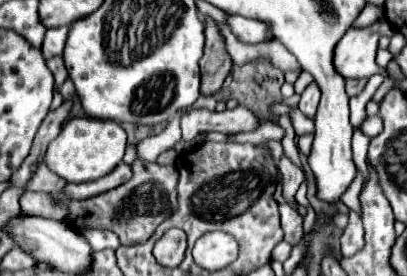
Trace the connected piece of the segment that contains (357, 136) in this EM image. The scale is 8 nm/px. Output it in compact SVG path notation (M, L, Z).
M354 132L354 138L352 138L352 150L354 150L354 162L356 162L356 166L358 166L358 170L362 172L362 176L364 176L364 184L366 184L366 180L370 178L370 168L366 166L366 150L368 150L368 142L370 142L370 138L368 136L364 136L362 132Z

